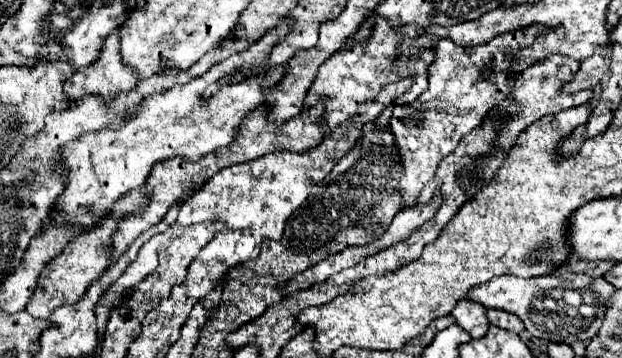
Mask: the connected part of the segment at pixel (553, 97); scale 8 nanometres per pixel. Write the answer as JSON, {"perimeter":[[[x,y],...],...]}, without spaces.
{"perimeter":[[[551,54],[547,56],[545,60],[541,62],[535,62],[529,70],[523,70],[521,74],[517,74],[513,78],[513,100],[515,102],[503,102],[501,106],[497,106],[495,110],[491,110],[489,114],[495,116],[495,118],[503,118],[503,114],[511,114],[509,116],[509,122],[507,126],[503,128],[497,144],[499,148],[503,150],[509,150],[515,142],[515,138],[529,126],[533,124],[537,118],[543,118],[547,114],[557,114],[565,108],[571,108],[571,106],[579,106],[579,104],[585,104],[587,100],[591,100],[591,90],[583,90],[583,92],[575,92],[575,94],[565,94],[563,92],[563,84],[571,82],[573,76],[577,74],[579,70],[579,62],[569,58],[569,56],[561,56],[561,54]]]}

